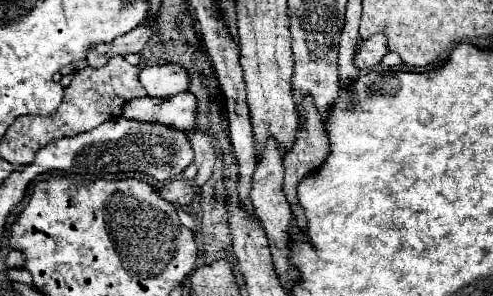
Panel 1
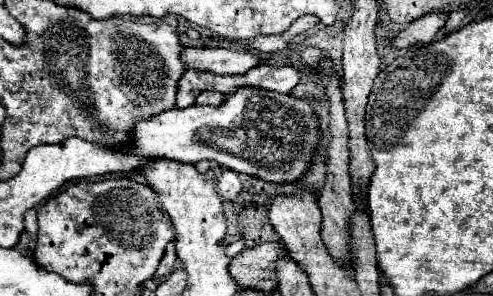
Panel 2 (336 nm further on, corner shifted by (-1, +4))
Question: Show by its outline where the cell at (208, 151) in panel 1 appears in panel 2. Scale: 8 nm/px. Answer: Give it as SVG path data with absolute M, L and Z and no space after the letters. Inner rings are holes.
M210 89L202 91L202 93L196 97L196 103L198 103L198 105L220 105L222 101L224 101L224 95L218 93L218 91L210 91Z

